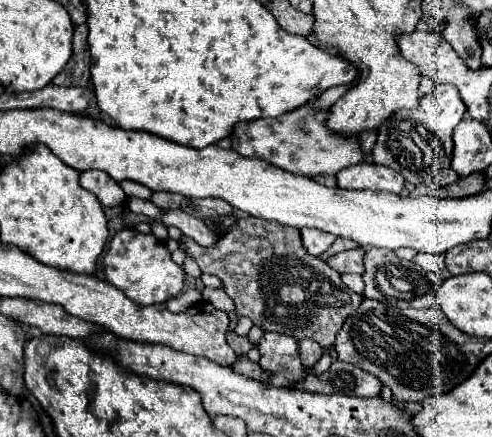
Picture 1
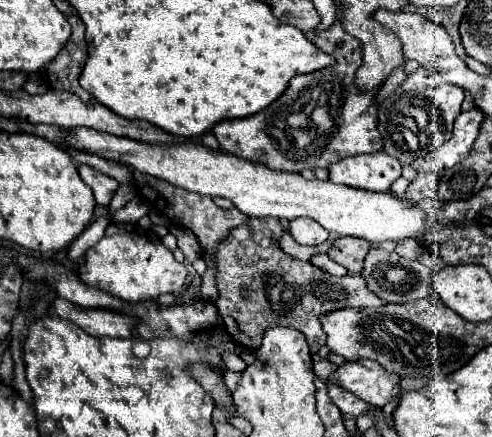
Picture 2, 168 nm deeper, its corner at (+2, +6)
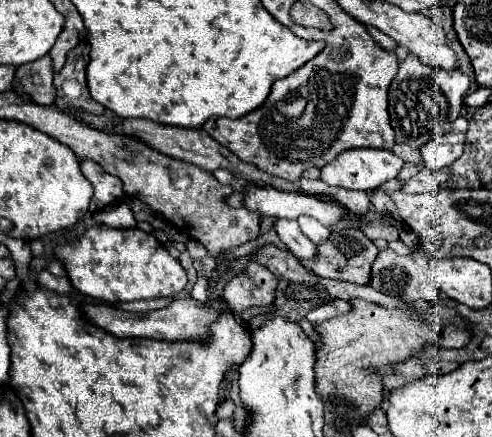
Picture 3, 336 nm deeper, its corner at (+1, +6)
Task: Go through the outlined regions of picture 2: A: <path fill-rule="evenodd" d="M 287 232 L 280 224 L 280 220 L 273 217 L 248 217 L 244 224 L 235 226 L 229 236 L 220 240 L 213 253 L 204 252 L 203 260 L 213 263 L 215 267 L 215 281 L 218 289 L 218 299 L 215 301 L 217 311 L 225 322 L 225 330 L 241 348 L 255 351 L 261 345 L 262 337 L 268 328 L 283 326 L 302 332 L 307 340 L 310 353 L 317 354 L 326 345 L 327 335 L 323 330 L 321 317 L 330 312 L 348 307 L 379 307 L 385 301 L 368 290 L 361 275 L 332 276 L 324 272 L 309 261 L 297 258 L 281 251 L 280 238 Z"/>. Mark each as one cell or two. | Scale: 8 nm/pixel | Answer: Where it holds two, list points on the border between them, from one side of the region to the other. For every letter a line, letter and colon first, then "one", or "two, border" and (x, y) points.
A: one

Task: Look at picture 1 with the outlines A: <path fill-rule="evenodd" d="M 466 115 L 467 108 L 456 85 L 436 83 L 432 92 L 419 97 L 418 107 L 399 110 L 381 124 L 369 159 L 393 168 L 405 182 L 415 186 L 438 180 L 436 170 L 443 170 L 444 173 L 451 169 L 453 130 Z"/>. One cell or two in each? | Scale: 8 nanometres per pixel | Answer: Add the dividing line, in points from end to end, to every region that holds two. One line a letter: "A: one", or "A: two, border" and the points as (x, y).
A: one

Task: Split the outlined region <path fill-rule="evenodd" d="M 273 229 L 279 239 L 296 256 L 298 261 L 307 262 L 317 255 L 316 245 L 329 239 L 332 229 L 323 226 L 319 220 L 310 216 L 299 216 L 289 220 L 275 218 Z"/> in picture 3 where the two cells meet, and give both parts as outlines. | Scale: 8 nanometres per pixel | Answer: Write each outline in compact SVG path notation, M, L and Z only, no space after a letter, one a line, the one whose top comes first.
M306 215L299 216L296 220L299 223L301 232L315 245L322 244L324 240L329 239L332 229L323 226L319 220Z
M275 218L274 220L273 229L277 232L279 239L286 245L286 249L289 249L298 261L305 263L317 255L315 243L311 242L301 232L301 228L296 219Z

